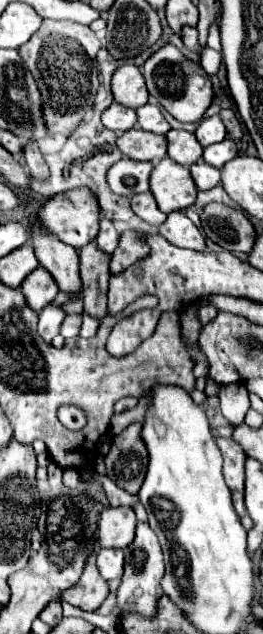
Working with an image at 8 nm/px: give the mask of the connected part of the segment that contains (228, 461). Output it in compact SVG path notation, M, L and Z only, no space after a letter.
M217 439L217 447L223 455L223 477L227 487L231 489L233 495L233 505L237 515L241 517L245 513L245 503L243 503L243 479L245 479L245 451L233 441L233 439Z

